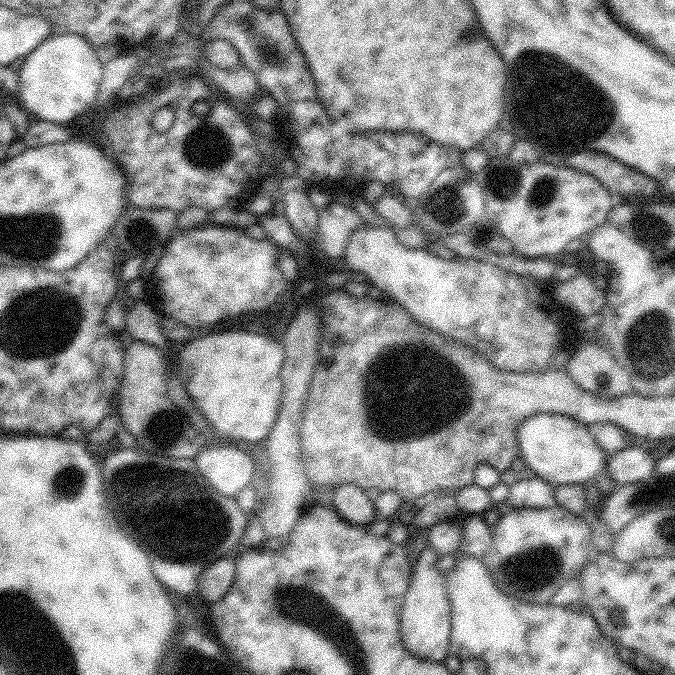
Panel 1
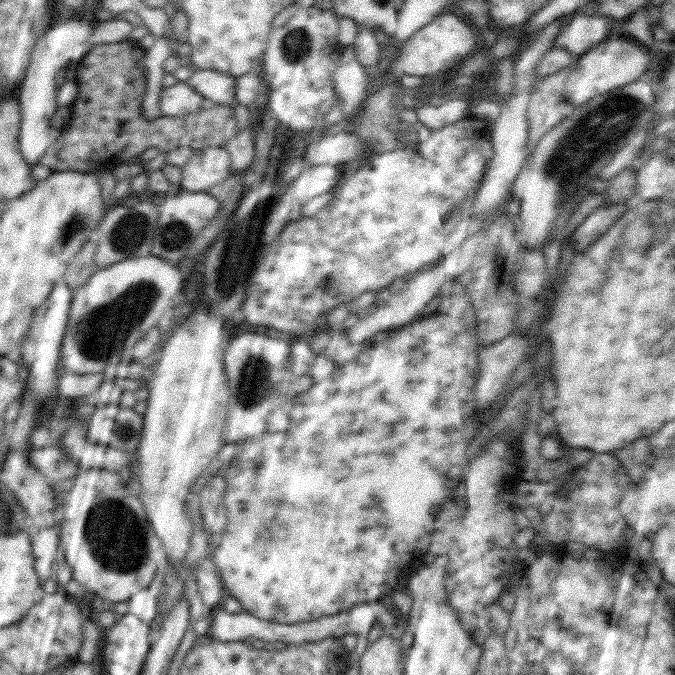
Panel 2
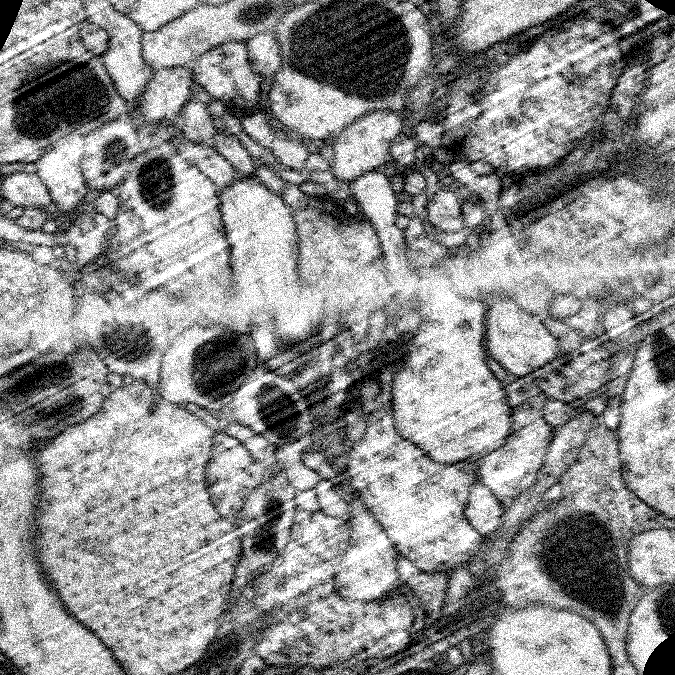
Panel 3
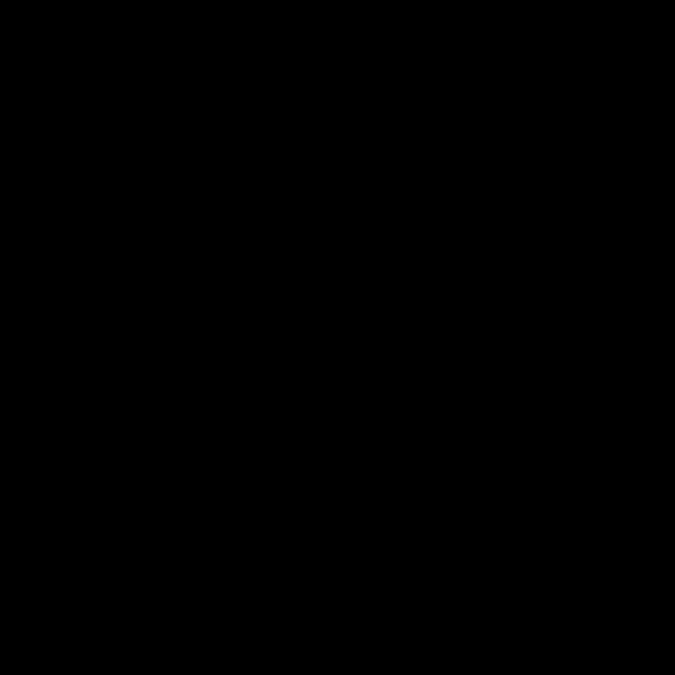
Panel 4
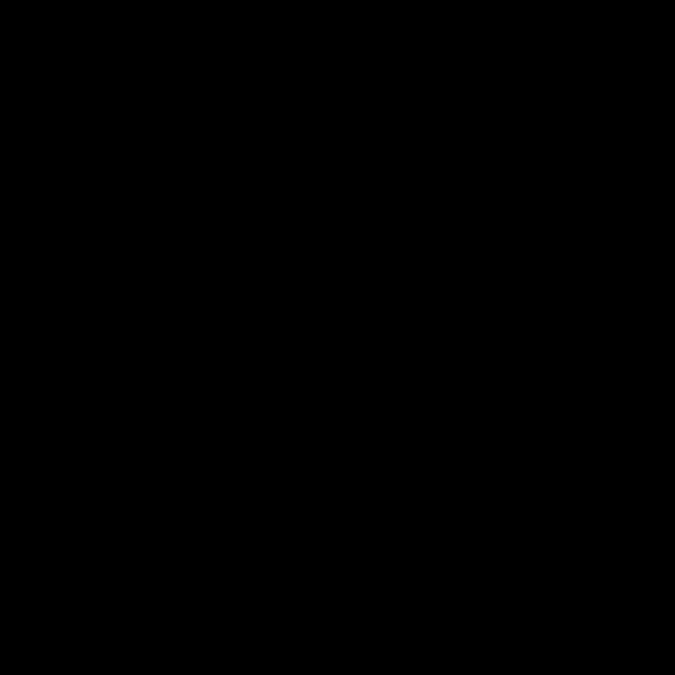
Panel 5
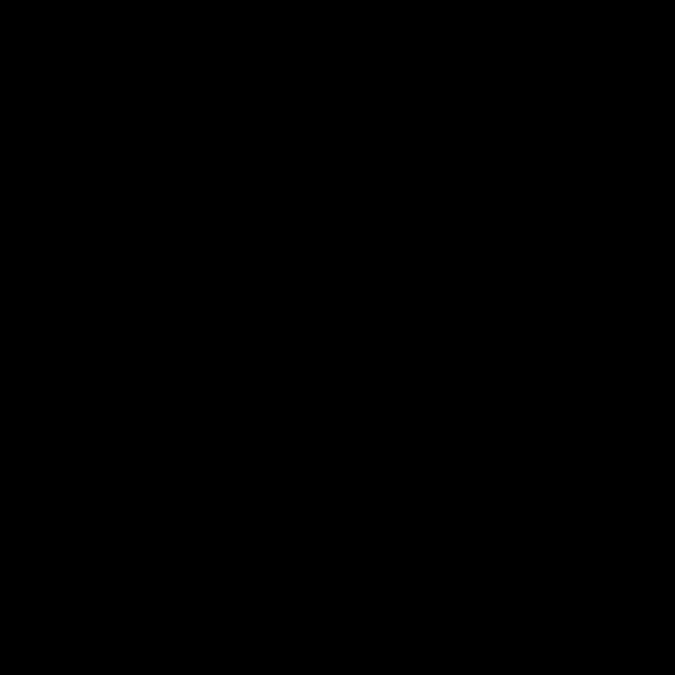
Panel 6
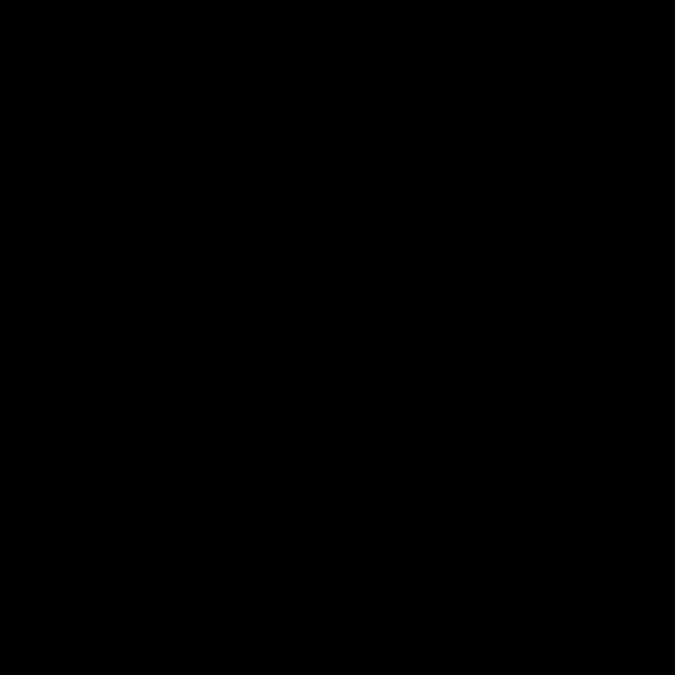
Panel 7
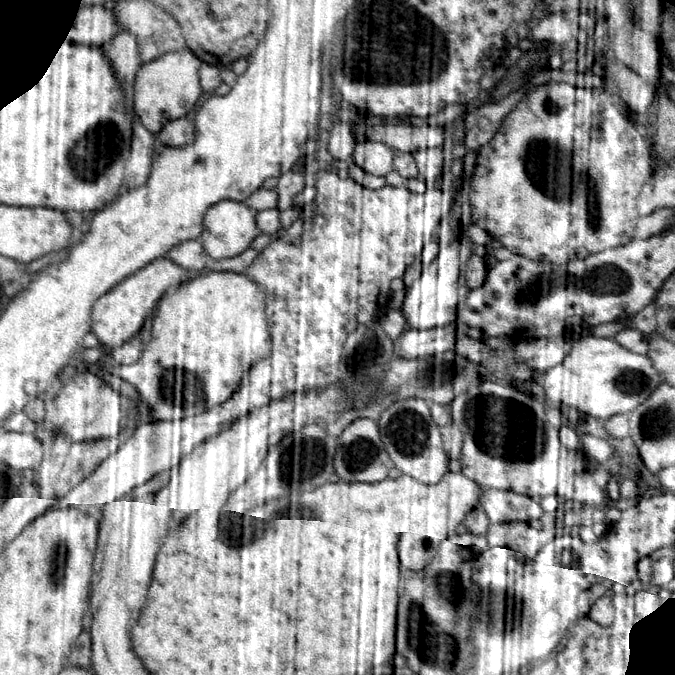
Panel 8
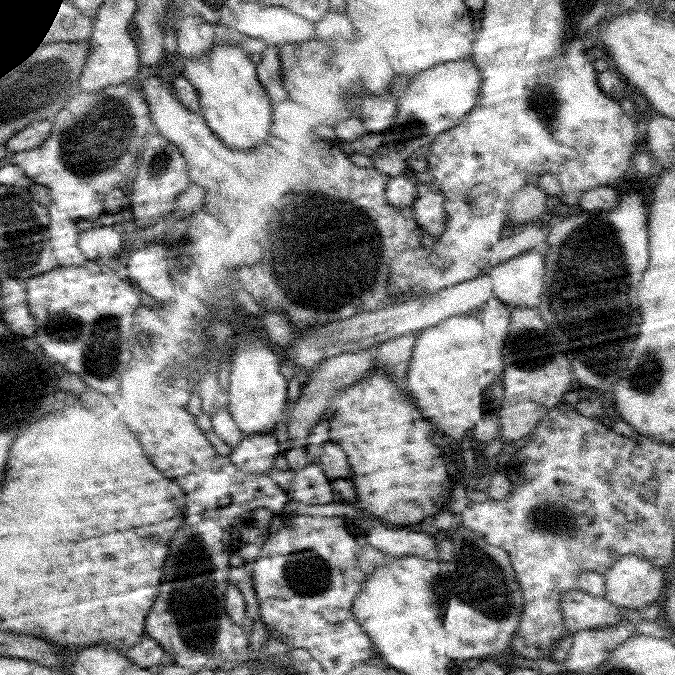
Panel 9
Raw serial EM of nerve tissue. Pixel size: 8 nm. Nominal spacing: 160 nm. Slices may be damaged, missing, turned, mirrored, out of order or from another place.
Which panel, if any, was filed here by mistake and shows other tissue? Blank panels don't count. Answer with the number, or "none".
2

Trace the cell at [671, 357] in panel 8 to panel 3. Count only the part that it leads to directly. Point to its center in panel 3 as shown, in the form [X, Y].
[257, 10]

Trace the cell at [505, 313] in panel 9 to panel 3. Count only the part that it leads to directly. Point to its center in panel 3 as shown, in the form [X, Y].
[445, 401]

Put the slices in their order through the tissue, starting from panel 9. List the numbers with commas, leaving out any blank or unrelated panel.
9, 1, 3, 8

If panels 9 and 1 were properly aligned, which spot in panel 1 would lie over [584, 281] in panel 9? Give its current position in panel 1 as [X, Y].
[186, 522]

